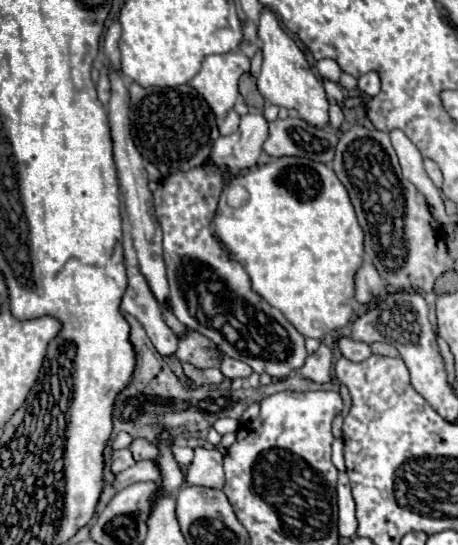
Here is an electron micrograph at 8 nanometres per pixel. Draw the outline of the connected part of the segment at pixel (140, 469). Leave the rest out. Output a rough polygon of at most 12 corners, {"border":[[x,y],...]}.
{"border":[[156,459],[140,461],[116,475],[116,489],[136,481],[158,481]]}

